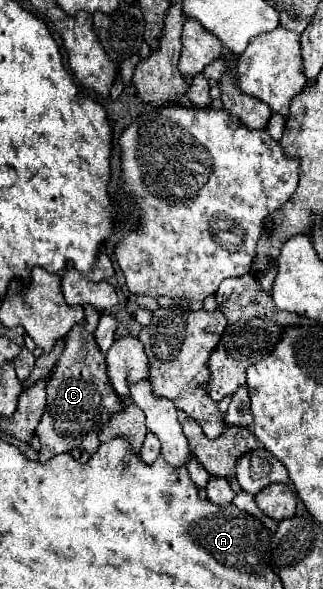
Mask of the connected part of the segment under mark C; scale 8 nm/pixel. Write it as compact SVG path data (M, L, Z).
M86 307L84 311L86 327L74 325L70 329L66 335L66 347L50 375L50 381L46 383L46 409L36 427L36 437L42 445L38 461L42 463L58 453L70 453L72 449L84 449L88 455L94 455L100 445L96 439L100 429L112 419L114 413L126 407L126 403L118 403L118 395L114 395L114 389L110 387L104 353L94 339L100 313L96 313L92 307Z

